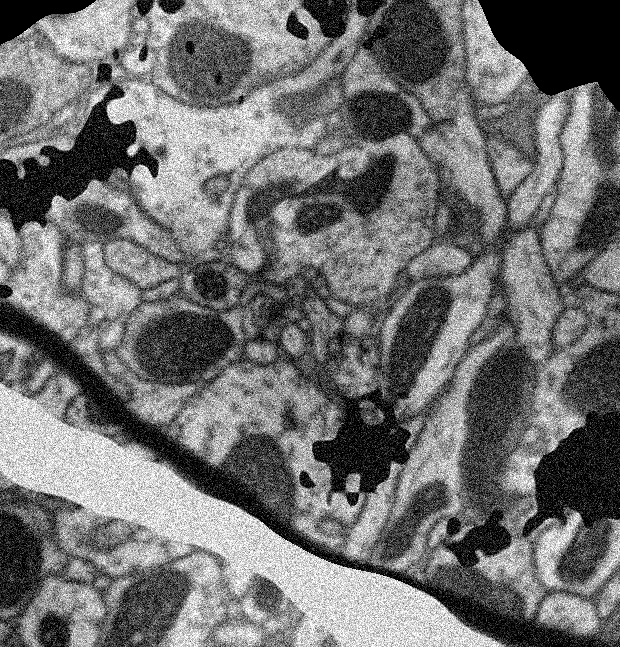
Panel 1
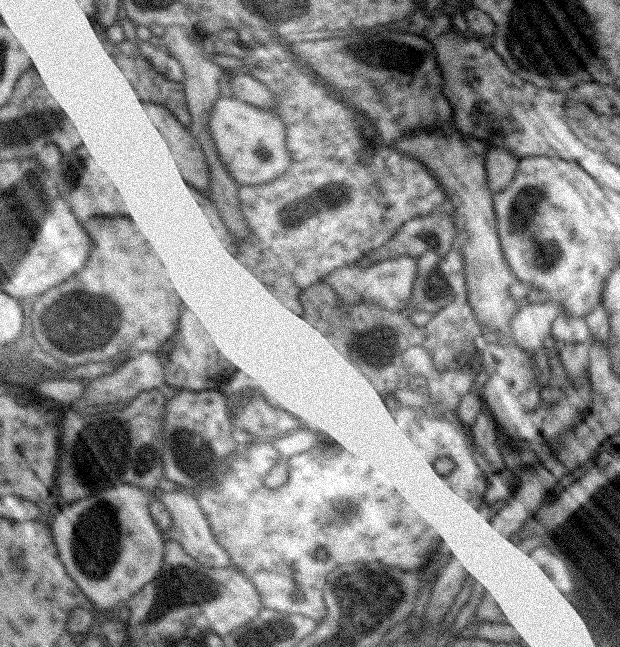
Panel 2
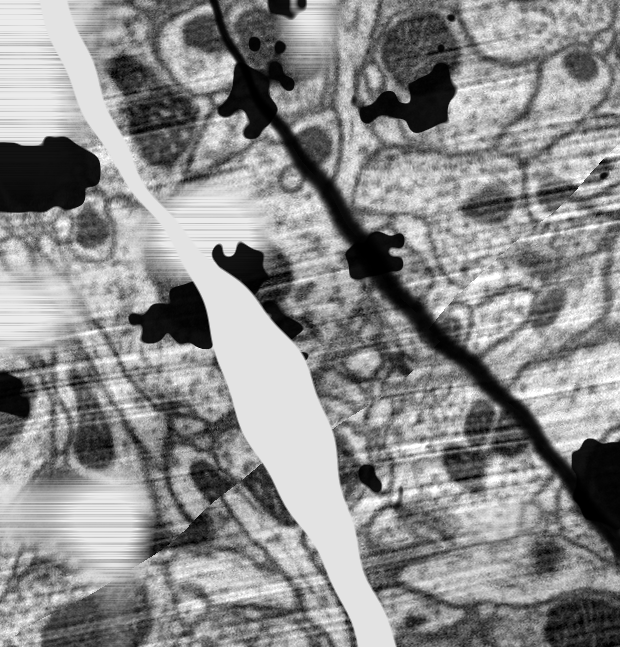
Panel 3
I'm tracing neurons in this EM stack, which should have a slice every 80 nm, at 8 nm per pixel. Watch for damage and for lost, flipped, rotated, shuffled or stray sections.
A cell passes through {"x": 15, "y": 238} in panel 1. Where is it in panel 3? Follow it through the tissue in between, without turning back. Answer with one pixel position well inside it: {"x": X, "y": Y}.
{"x": 612, "y": 202}

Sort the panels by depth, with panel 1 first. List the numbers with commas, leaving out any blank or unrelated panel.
1, 3, 2

